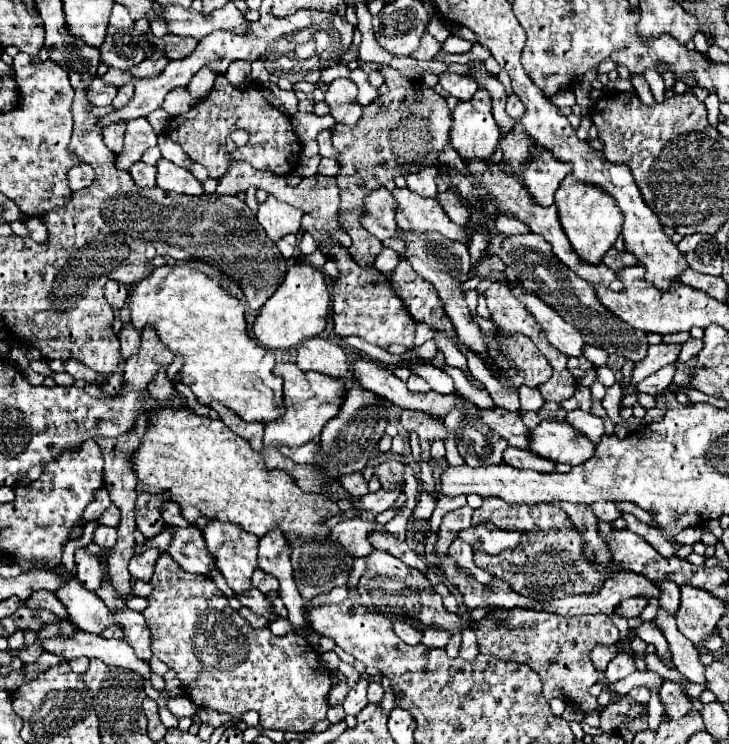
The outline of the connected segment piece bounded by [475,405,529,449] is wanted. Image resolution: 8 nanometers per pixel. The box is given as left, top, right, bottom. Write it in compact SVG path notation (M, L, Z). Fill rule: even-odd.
M491 407L491 409L479 409L475 417L479 421L483 421L485 425L489 425L489 429L493 429L495 433L501 433L501 437L505 437L505 441L513 447L521 447L527 449L527 437L529 437L529 429L523 425L521 415L517 411L507 411L503 407Z

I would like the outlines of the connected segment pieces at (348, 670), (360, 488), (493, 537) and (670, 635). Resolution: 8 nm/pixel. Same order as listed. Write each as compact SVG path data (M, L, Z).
M341 663L339 670L346 676L348 687L352 689L360 679L354 666L347 663Z
M361 473L341 475L339 481L341 481L341 485L343 485L343 487L353 495L353 497L363 497L363 495L369 493L369 491L367 491L367 481L363 479Z
M481 523L481 525L475 525L475 527L459 531L457 539L469 543L471 547L481 545L481 549L485 549L485 553L497 555L503 549L517 549L517 547L521 547L523 537L527 537L527 535L529 533L497 529L493 523Z
M659 609L657 617L657 627L663 631L671 655L673 655L673 665L693 683L699 683L703 687L705 685L705 665L699 661L699 651L695 649L695 645L689 645L689 641L685 641L685 637L681 637L677 625L675 625L675 617L665 613L663 609Z

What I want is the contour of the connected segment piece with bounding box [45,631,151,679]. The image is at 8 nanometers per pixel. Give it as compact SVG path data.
M77 631L69 639L49 639L45 641L45 649L51 653L57 653L65 659L77 659L77 657L97 657L105 661L107 665L127 667L135 673L139 673L145 679L151 679L151 667L147 661L141 661L135 657L129 643L123 639L105 639L99 635L89 635L85 631Z

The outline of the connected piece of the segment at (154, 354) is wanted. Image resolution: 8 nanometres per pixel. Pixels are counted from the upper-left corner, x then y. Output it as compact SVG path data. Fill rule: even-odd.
M147 327L141 337L143 341L141 341L139 355L131 357L125 363L125 375L123 375L125 385L121 387L121 393L125 393L125 389L147 389L151 379L155 379L155 375L161 369L173 363L173 353L169 353L169 349L161 345L153 329Z

